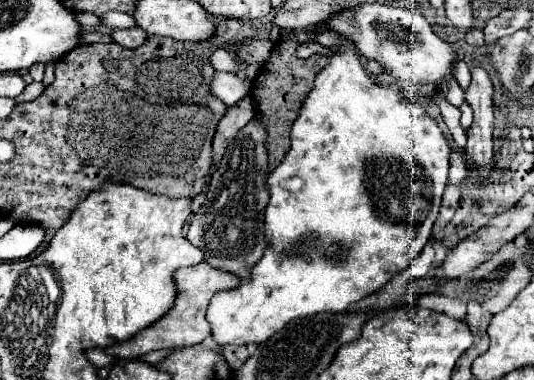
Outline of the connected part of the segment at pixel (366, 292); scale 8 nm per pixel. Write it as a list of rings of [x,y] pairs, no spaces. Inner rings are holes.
[[[341,37],[341,43],[339,43],[337,51],[329,57],[329,63],[321,69],[321,73],[317,73],[315,87],[313,87],[311,95],[307,95],[307,99],[305,99],[305,103],[299,111],[299,117],[293,123],[289,153],[285,155],[283,163],[267,179],[271,201],[269,201],[267,211],[265,211],[265,235],[267,235],[265,239],[267,239],[269,247],[265,251],[263,259],[255,267],[251,267],[251,281],[249,283],[241,283],[235,289],[221,291],[209,303],[207,321],[211,323],[211,329],[213,329],[213,341],[221,347],[223,345],[263,343],[271,335],[281,331],[289,321],[293,321],[297,317],[325,313],[325,311],[339,313],[339,311],[345,311],[349,305],[361,301],[363,297],[369,297],[375,291],[379,291],[385,283],[391,281],[393,275],[407,269],[411,265],[411,261],[423,251],[423,247],[433,237],[433,225],[435,225],[435,219],[437,219],[437,213],[439,213],[439,207],[441,207],[443,191],[445,191],[447,181],[449,181],[447,179],[449,157],[451,157],[449,143],[443,137],[437,123],[427,115],[425,107],[405,99],[405,95],[401,95],[399,89],[383,87],[383,85],[375,83],[369,77],[369,73],[365,71],[365,67],[361,65],[359,53],[353,49],[351,41]]]

